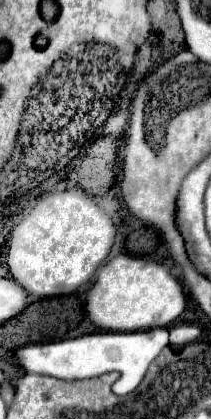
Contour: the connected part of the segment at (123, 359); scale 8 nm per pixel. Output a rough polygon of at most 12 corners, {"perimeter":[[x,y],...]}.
{"perimeter":[[167,328],[27,344],[27,374],[83,380],[113,370],[143,380]]}

